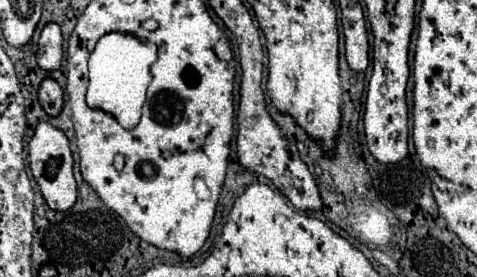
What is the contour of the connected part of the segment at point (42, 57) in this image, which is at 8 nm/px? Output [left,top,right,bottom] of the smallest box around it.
[37,24,63,70]

